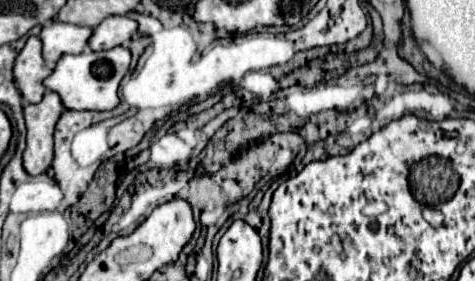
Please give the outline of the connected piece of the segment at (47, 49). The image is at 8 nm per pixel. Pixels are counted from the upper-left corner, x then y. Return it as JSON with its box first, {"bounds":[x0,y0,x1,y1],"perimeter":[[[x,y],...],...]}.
{"bounds":[42,20,92,64],"perimeter":[[[50,20],[42,26],[42,56],[48,64],[56,64],[62,54],[80,54],[92,36],[92,28]]]}

